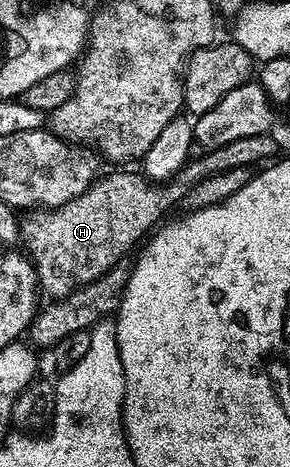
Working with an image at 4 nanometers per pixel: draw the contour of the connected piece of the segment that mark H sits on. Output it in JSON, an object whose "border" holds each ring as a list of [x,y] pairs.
{"border":[[[254,136],[230,141],[230,145],[222,145],[213,151],[205,150],[200,153],[204,155],[197,159],[189,158],[180,172],[167,181],[149,181],[143,174],[135,175],[128,171],[132,169],[116,169],[113,175],[104,175],[101,179],[99,176],[81,195],[62,205],[25,210],[19,220],[18,239],[20,243],[24,242],[23,250],[34,264],[39,286],[51,285],[52,271],[69,279],[72,285],[92,283],[108,274],[108,270],[117,266],[123,260],[120,258],[136,242],[139,244],[169,214],[167,211],[171,207],[181,206],[184,196],[191,187],[198,185],[198,181],[226,169],[259,164],[264,161],[264,147],[272,147],[268,138],[257,139]]]}

